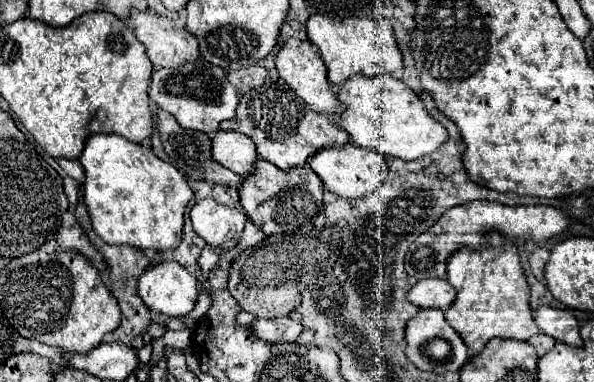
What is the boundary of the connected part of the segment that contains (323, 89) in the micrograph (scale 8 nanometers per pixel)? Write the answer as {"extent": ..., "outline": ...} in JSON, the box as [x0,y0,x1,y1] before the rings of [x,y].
{"extent":[275,38,341,116],"outline":[[[297,38],[283,40],[283,44],[279,46],[277,56],[275,56],[275,68],[277,68],[279,76],[287,82],[287,86],[291,90],[295,90],[307,102],[307,106],[311,110],[319,110],[319,112],[329,114],[329,116],[335,116],[335,114],[341,112],[341,108],[337,104],[337,94],[333,92],[333,88],[327,80],[325,64],[323,64],[319,52],[313,48],[311,42],[297,40]]]}

